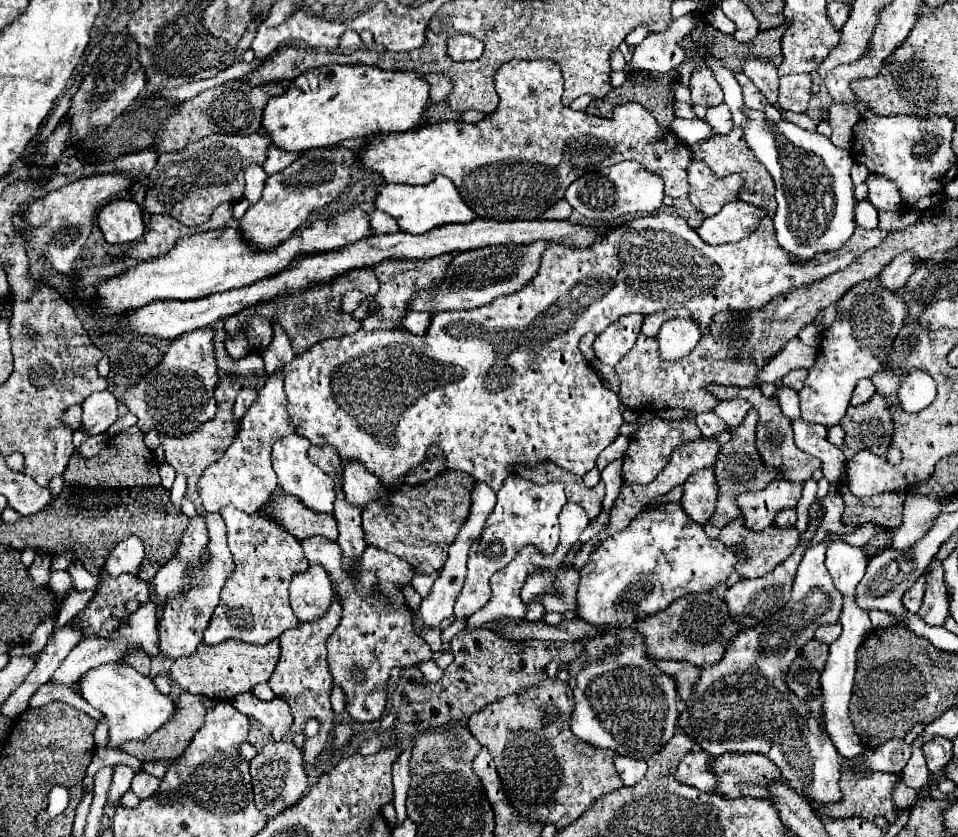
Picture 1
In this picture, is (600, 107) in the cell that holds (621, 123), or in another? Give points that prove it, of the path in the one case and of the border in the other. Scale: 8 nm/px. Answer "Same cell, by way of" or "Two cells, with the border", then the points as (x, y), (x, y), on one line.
Two cells, with the border (584, 112), (592, 116), (610, 119), (613, 118), (614, 110), (618, 106), (626, 102), (637, 102), (654, 116), (658, 126), (670, 129)

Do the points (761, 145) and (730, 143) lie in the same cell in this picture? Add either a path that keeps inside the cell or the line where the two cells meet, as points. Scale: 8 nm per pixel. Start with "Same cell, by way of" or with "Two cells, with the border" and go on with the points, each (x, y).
Two cells, with the border (733, 128), (742, 129), (748, 148), (773, 178), (777, 210), (772, 216)

